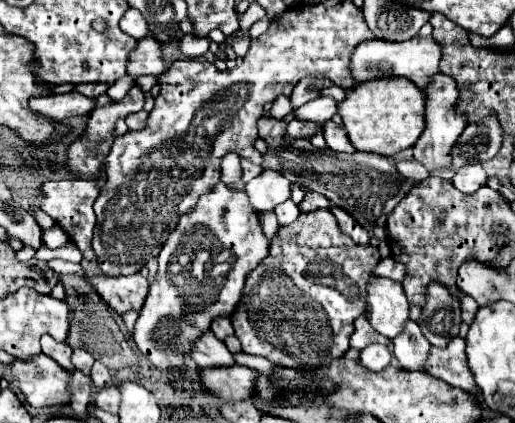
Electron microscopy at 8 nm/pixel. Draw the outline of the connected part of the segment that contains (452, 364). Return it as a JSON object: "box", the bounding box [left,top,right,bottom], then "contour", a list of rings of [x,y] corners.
{"box":[427,338,483,404],"contour":[[[453,338],[445,348],[431,348],[427,372],[455,388],[467,390],[479,404],[483,404],[483,394],[479,394],[479,386],[475,386],[475,378],[467,366],[463,338]]]}

